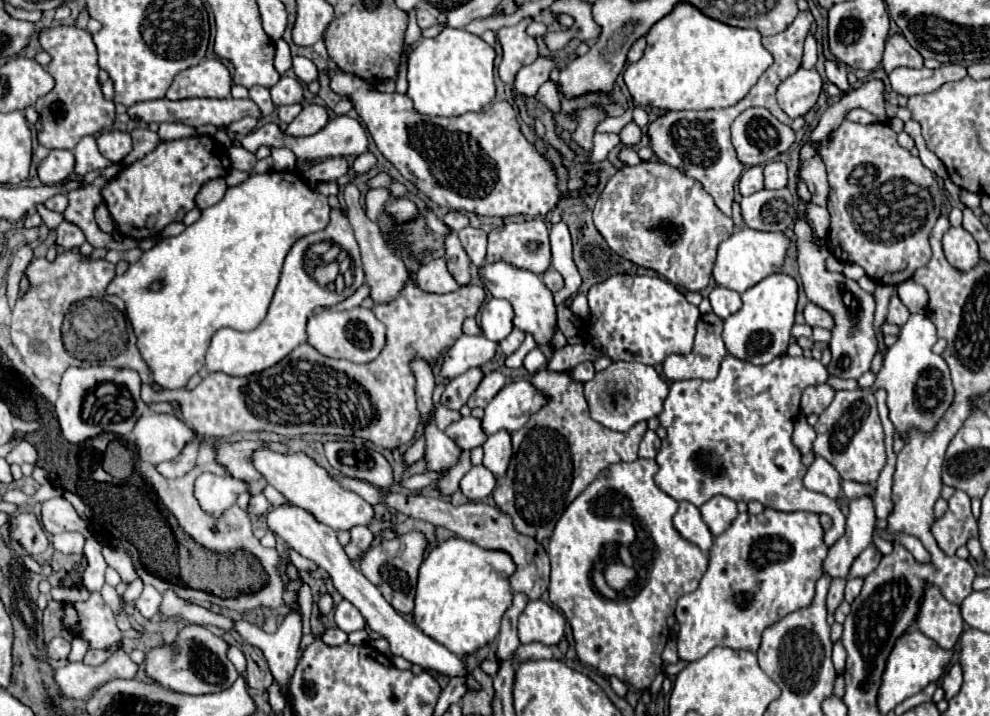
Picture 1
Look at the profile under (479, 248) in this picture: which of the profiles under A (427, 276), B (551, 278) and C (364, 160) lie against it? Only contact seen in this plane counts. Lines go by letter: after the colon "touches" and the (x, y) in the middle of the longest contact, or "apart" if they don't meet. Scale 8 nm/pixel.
A: apart
B: apart
C: apart

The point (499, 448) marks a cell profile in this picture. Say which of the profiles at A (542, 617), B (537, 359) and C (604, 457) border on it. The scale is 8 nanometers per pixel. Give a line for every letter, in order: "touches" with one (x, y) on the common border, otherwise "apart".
A: apart
B: apart
C: touches (510, 457)

